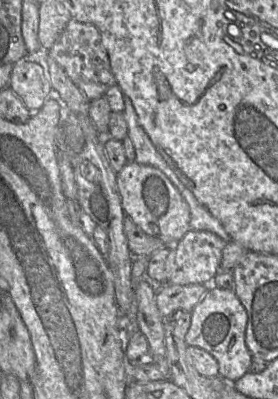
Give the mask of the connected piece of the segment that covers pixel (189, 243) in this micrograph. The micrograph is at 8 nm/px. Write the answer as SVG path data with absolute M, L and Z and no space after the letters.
M188 231L184 237L173 246L174 262L171 273L164 285L211 284L220 272L222 251L227 245L223 239L209 231Z

